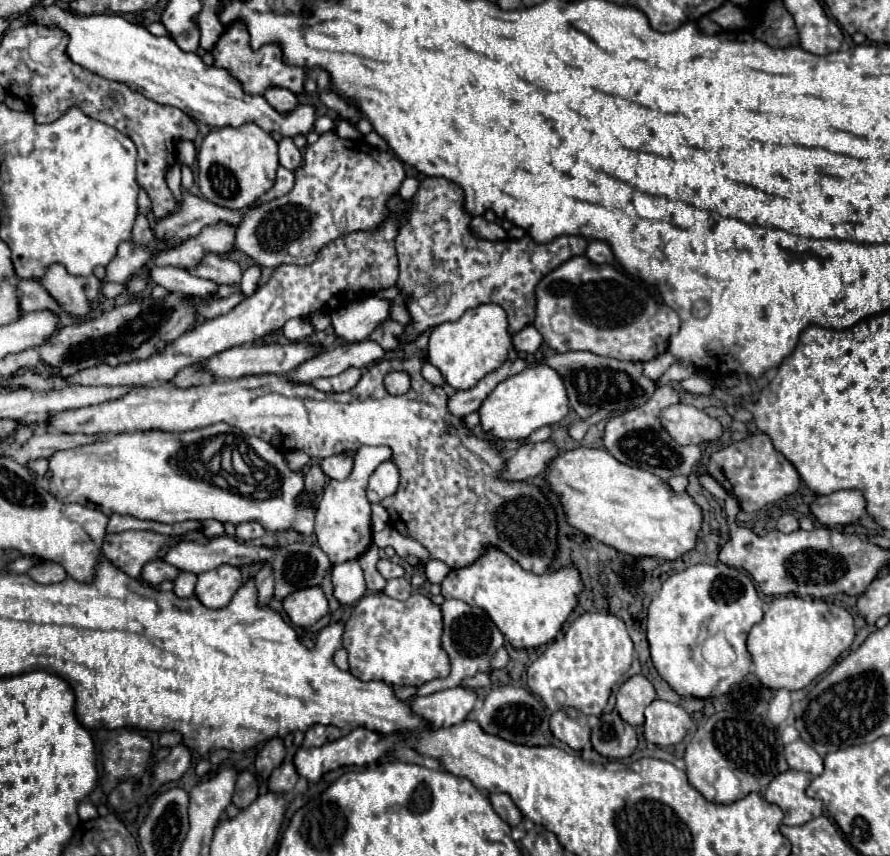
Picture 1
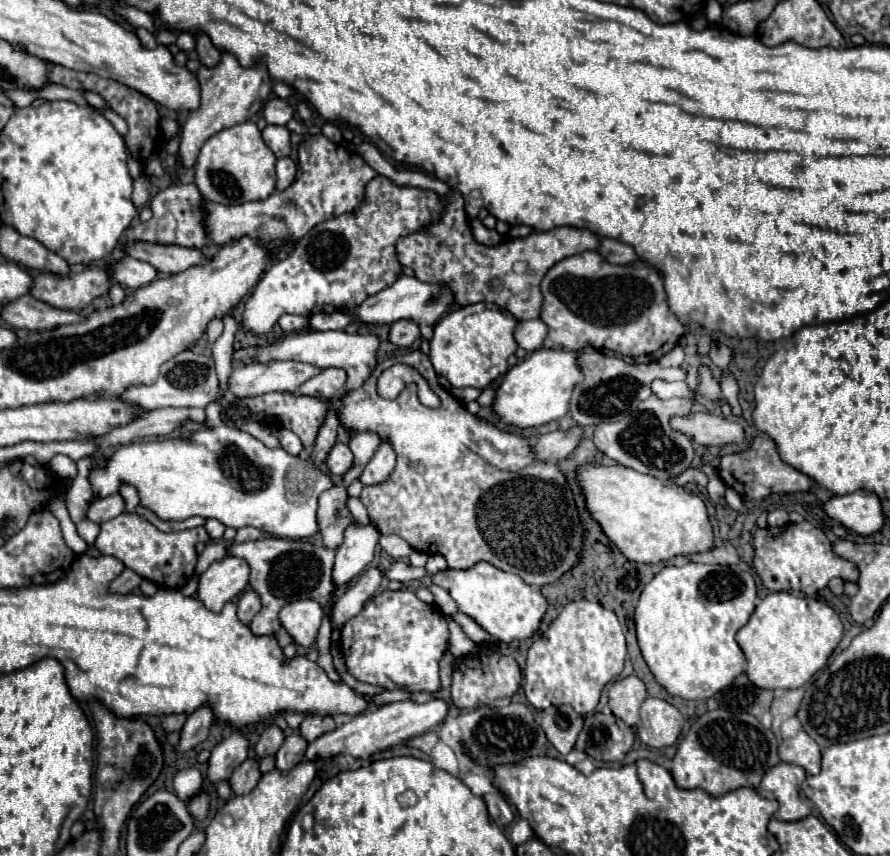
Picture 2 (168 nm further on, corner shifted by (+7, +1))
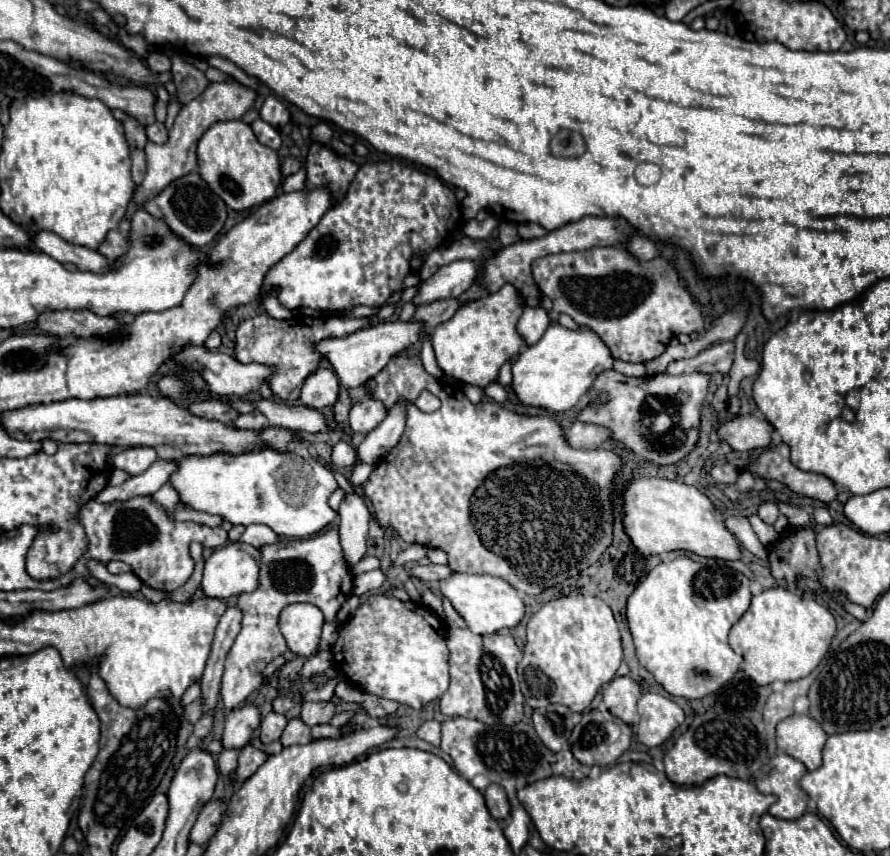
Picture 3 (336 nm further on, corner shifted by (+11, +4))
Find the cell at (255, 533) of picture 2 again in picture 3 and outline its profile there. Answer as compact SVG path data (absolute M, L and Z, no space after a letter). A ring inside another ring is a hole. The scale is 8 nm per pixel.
M250 525L250 527L246 527L246 531L242 533L242 537L238 541L240 543L250 543L254 547L260 547L264 543L276 543L278 535L266 525Z

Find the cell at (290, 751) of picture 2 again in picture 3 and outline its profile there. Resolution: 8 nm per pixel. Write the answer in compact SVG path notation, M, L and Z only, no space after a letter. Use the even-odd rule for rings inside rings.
M292 719L288 721L282 737L280 737L280 743L282 747L290 747L290 745L306 745L310 743L312 737L310 737L310 727L302 723L302 719Z

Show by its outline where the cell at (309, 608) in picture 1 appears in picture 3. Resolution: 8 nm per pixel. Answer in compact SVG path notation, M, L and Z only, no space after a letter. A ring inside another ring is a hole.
M292 603L280 613L280 631L292 653L310 657L318 651L324 615L312 603Z

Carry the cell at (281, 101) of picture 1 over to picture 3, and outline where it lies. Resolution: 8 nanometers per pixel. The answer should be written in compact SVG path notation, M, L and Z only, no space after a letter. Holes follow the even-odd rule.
M270 95L270 97L264 99L264 103L262 103L262 107L260 107L260 117L262 117L266 123L270 123L272 127L278 129L278 127L282 127L282 125L288 123L290 113L288 113L286 105L284 105L278 97Z

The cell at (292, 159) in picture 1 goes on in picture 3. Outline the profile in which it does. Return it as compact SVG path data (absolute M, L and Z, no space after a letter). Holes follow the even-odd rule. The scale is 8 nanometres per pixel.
M256 119L256 121L252 123L252 129L254 129L254 133L256 133L256 137L258 137L258 141L260 141L262 145L272 147L272 149L280 149L282 139L280 139L278 129L270 127L270 125L268 125L266 121L262 121L262 119Z

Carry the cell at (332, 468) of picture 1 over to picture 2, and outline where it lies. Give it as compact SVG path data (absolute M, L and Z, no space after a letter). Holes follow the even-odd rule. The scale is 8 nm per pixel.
M338 442L338 444L334 444L334 448L330 450L328 460L326 460L326 466L328 466L330 474L338 474L338 476L342 476L342 474L346 474L346 472L350 470L352 462L354 462L354 454L352 454L352 450L350 450L346 444Z

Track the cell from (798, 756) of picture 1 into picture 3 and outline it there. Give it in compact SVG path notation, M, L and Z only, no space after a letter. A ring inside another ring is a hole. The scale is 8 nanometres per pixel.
M788 717L776 727L776 743L778 749L798 761L802 761L810 771L822 765L822 747L828 735L822 731L814 719L804 717Z

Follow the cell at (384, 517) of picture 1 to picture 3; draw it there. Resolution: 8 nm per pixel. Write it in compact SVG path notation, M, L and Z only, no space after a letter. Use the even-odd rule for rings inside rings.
M270 447L242 455L186 455L178 459L178 471L170 475L170 485L194 511L222 515L232 525L262 523L288 539L310 537L336 517L328 507L328 497L338 489L334 475L312 457L308 461Z

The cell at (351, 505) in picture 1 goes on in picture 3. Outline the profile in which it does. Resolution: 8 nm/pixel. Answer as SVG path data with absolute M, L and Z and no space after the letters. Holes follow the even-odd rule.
M366 397L364 401L356 403L350 409L348 425L354 435L368 435L370 431L374 431L374 427L378 427L378 423L382 423L384 417L386 417L384 405L380 401Z

